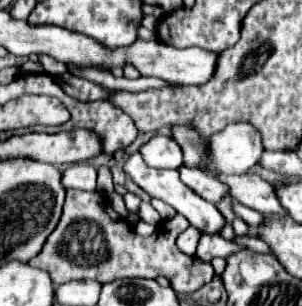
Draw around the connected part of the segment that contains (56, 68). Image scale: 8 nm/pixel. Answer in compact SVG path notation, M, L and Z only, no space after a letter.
M39 56L39 58L41 58L41 64L43 64L43 70L45 70L45 72L49 72L49 74L53 74L53 76L67 72L67 66L65 66L63 62L57 62L57 60L49 58L49 56Z

